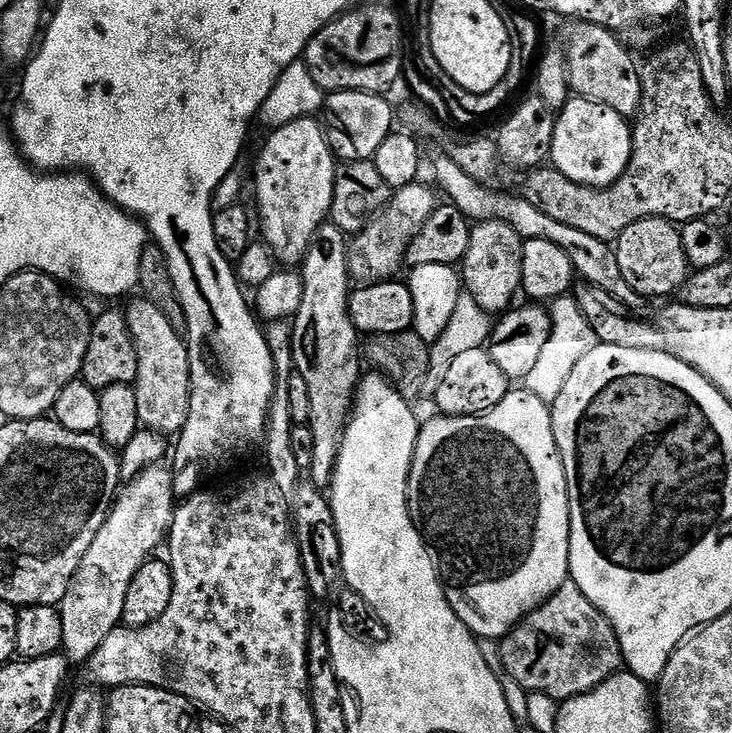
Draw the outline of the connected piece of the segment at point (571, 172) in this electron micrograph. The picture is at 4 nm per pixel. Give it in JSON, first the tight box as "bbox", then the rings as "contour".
{"bbox":[550,98,632,188],"contour":[[[572,98],[556,116],[550,137],[551,167],[574,182],[603,188],[619,180],[628,168],[632,157],[632,134],[629,121],[618,114],[618,110],[593,100]]]}

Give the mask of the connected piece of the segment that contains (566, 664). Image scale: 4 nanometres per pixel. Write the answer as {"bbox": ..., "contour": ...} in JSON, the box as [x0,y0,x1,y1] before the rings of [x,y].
{"bbox":[500,583,622,702],"contour":[[[574,583],[564,584],[555,594],[540,607],[534,609],[525,620],[521,620],[507,636],[503,637],[500,648],[500,660],[504,668],[529,693],[541,692],[550,699],[563,702],[593,692],[604,680],[608,680],[615,672],[621,671],[622,657],[620,643],[612,623],[578,590]]]}

